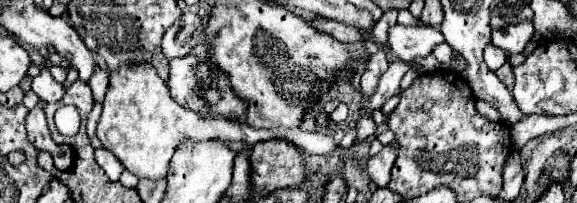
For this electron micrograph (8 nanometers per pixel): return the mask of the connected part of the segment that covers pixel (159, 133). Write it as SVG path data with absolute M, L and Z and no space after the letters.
M141 62L141 64L123 64L117 70L109 72L109 88L103 100L103 114L101 120L97 124L97 138L101 140L103 148L111 150L121 164L133 172L137 178L151 178L151 180L159 180L165 178L165 170L169 170L169 158L173 156L173 150L177 148L177 142L181 142L181 138L223 138L223 140L239 140L245 142L249 146L253 146L259 140L271 140L271 138L283 138L293 146L299 146L301 150L309 152L309 154L331 154L337 144L333 142L333 136L323 136L319 132L303 132L301 128L253 128L247 122L231 122L225 118L215 118L215 120L201 120L195 112L181 108L169 94L169 88L165 84L165 80L159 78L159 74L155 74L155 70L151 68L151 64Z

